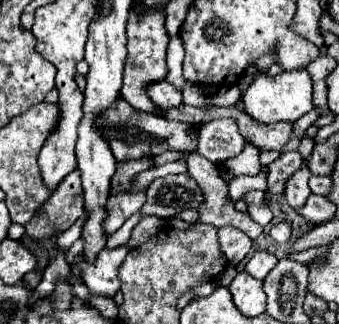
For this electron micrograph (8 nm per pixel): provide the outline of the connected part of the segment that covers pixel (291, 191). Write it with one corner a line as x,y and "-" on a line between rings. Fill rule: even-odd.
302,165
294,175
290,175
290,179
286,181
286,189
284,189
284,195
286,195
286,201
292,209
298,209
306,203
306,197
310,195
310,189
308,189
308,179
310,179
310,171
306,165

